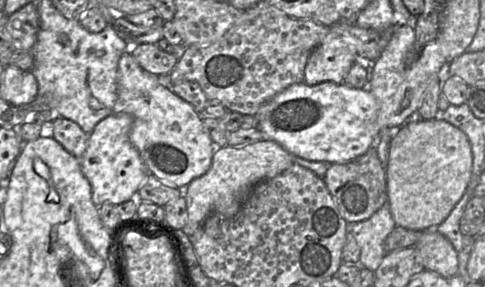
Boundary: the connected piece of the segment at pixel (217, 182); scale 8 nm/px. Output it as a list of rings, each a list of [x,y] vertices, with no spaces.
[[[263,139],[245,146],[217,147],[209,170],[182,191],[186,199],[187,223],[182,229],[192,236],[212,213],[234,216],[250,190],[260,181],[273,178],[294,164],[292,155],[278,143]]]

